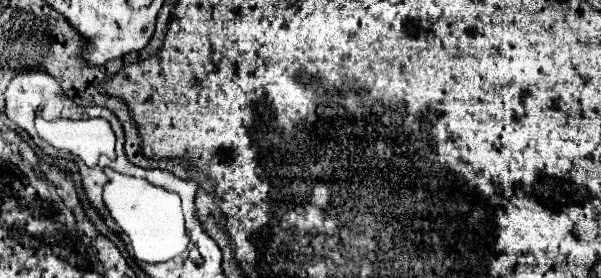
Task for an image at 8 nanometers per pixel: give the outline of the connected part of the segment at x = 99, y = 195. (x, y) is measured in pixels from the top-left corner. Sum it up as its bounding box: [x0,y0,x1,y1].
[79,164,111,220]

